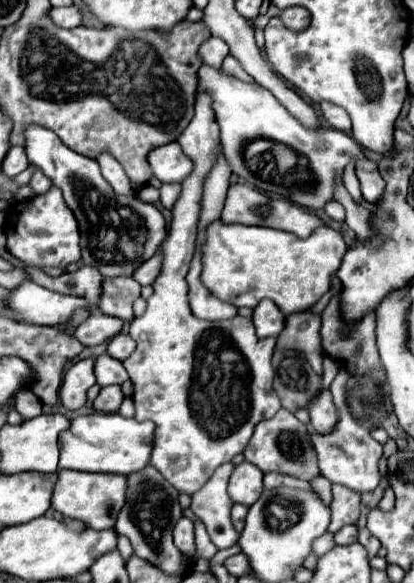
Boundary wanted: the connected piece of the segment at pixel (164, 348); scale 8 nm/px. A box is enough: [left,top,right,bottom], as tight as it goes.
[124,91,280,493]

